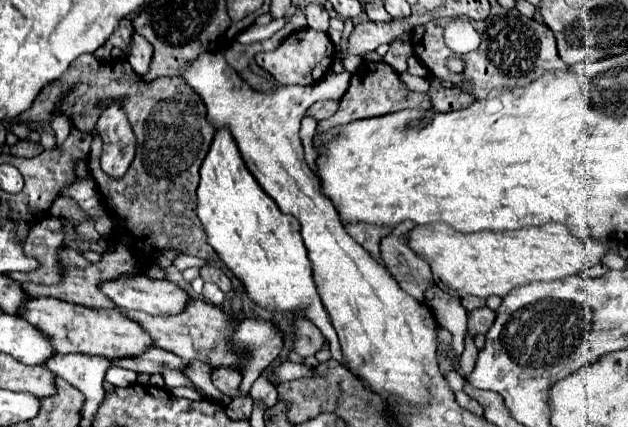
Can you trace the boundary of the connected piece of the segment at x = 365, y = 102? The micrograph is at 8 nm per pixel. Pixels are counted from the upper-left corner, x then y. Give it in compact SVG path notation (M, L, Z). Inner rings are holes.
M362 60L360 68L350 78L350 86L348 86L344 98L340 100L338 110L330 118L318 122L316 134L322 134L322 132L326 132L326 130L330 130L334 126L348 124L348 122L360 120L360 118L384 116L384 114L392 114L392 112L398 112L398 110L404 110L404 108L430 110L432 102L430 102L428 94L418 94L418 92L408 90L404 86L404 82L400 80L400 74L392 66L388 66L386 62L368 62L368 60Z

